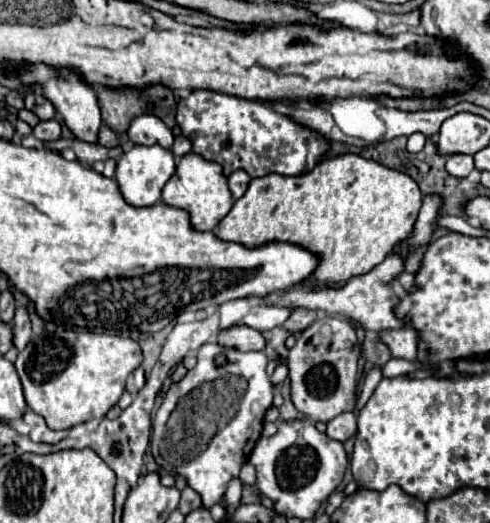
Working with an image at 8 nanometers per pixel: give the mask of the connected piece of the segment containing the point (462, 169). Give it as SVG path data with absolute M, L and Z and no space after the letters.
M454 153L446 157L446 171L454 177L466 177L470 171L474 169L474 161L472 155L464 155L464 153Z

